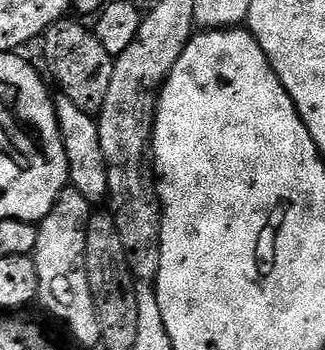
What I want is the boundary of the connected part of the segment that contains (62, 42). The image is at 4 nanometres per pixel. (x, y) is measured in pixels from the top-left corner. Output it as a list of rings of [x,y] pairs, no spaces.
[[[65,18],[52,25],[42,37],[44,43],[44,60],[56,79],[59,95],[70,98],[78,110],[96,116],[106,106],[106,93],[110,91],[110,81],[114,79],[114,57],[106,54],[102,42],[98,42],[95,31],[88,28],[79,19]]]

